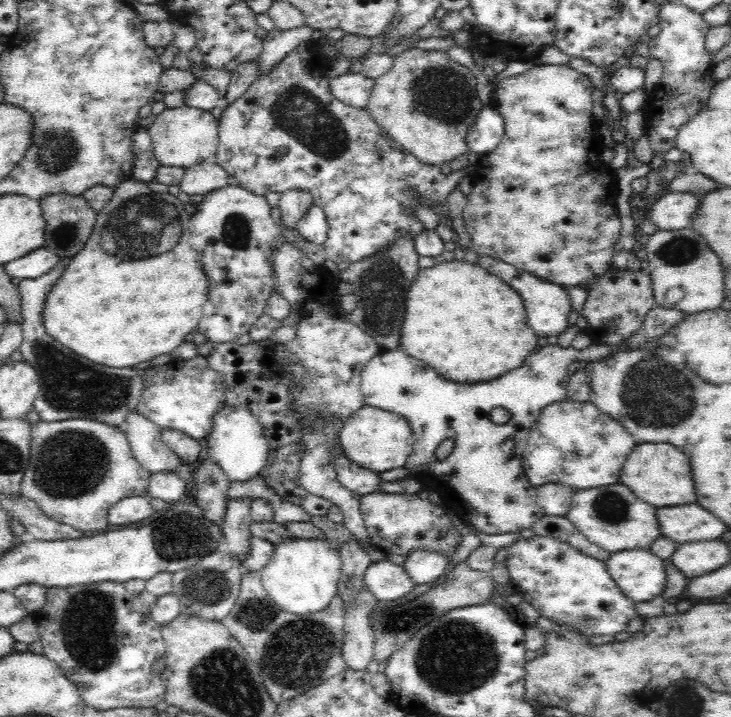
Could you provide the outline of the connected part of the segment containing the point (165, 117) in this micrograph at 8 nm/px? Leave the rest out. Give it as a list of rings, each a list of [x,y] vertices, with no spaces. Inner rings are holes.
[[[185,104],[163,110],[147,129],[158,164],[186,170],[206,160],[212,161],[219,144],[218,121],[210,111]]]

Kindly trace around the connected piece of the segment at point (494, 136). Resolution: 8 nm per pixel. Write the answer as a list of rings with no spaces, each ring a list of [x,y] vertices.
[[[491,104],[483,106],[474,124],[468,128],[465,138],[467,152],[474,152],[480,156],[489,153],[498,146],[504,132],[504,119],[495,107]]]

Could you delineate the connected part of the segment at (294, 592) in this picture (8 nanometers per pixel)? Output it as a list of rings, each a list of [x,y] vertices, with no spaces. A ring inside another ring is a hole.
[[[288,538],[274,545],[274,552],[264,569],[259,570],[268,596],[284,612],[312,614],[328,606],[337,595],[336,580],[341,574],[341,557],[337,546],[324,538]]]

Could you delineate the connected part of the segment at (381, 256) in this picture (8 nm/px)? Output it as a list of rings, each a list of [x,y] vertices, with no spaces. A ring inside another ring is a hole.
[[[414,234],[396,238],[388,247],[384,246],[382,250],[358,262],[344,265],[339,276],[340,280],[351,285],[351,292],[356,300],[355,309],[345,314],[345,317],[387,350],[398,348],[406,308],[405,296],[421,269],[418,266],[419,254],[415,249],[414,238]]]

